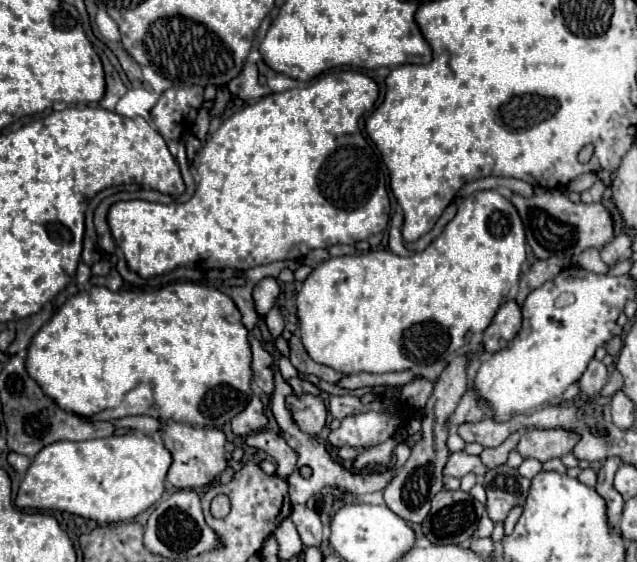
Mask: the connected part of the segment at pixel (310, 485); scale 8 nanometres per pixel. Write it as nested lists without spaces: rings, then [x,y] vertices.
[[[276,363],[272,365],[272,371],[274,371],[274,385],[276,385],[276,389],[274,389],[274,393],[272,393],[272,415],[274,415],[274,419],[276,419],[276,423],[278,423],[278,427],[280,427],[280,431],[282,431],[282,437],[286,439],[286,443],[288,443],[288,445],[296,451],[296,455],[298,455],[296,469],[294,469],[294,473],[288,477],[292,503],[306,505],[306,501],[308,501],[312,495],[316,495],[320,489],[324,489],[324,487],[328,487],[328,485],[330,485],[330,487],[346,489],[346,491],[350,491],[352,495],[364,495],[364,493],[372,493],[372,491],[382,491],[382,489],[390,483],[390,479],[394,477],[396,469],[402,466],[409,458],[411,454],[409,446],[406,445],[404,441],[399,443],[394,451],[396,456],[395,466],[393,469],[389,468],[386,469],[386,471],[382,471],[382,473],[362,475],[362,473],[344,469],[340,463],[336,463],[336,461],[330,457],[330,453],[326,451],[326,447],[324,447],[316,437],[306,435],[306,433],[302,433],[302,431],[296,427],[296,423],[292,421],[290,411],[286,409],[286,403],[284,403],[284,397],[290,395],[292,389],[290,389],[290,385],[286,385],[286,381],[282,379],[282,375],[280,375]]]

